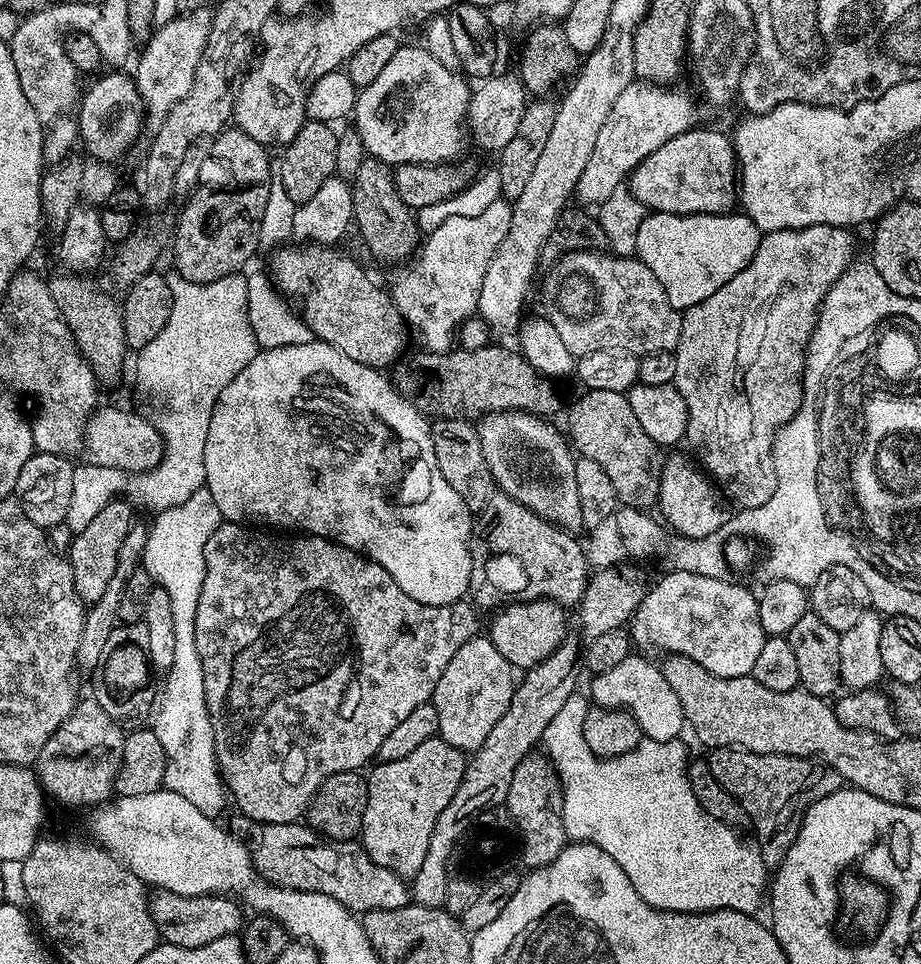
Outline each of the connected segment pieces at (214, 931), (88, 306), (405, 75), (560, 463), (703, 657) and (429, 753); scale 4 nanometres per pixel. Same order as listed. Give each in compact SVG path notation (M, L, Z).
M156 890L151 893L150 903L161 941L174 946L206 946L206 942L218 942L218 938L237 935L246 923L245 909L227 894L187 896Z
M61 271L61 276L48 280L50 294L54 294L54 302L58 302L58 310L68 323L68 329L76 340L78 350L84 360L92 368L97 381L101 385L112 384L120 376L124 368L124 355L130 352L126 342L124 329L124 310L119 299L115 300L91 275Z
M401 46L378 79L359 89L354 126L362 138L365 153L387 164L450 164L463 157L460 155L464 152L464 140L466 144L469 95L469 81L459 71L442 66L424 46Z
M490 412L478 420L478 431L482 442L482 454L486 454L486 466L490 466L495 487L505 496L512 496L519 504L534 510L540 517L546 518L561 528L576 532L583 527L581 502L578 498L576 481L577 457L566 439L554 425L548 424L545 417L534 412Z
M664 572L661 577L653 588L651 585L645 591L642 602L636 607L630 621L631 635L648 648L661 648L664 654L676 653L693 659L699 666L705 667L710 674L719 678L751 676L754 662L766 639L759 617L757 593L752 593L740 584L731 584L731 579L728 578L702 578L702 574L685 572Z
M437 734L422 742L411 754L406 754L406 758L377 765L366 776L366 814L362 814L358 840L378 866L386 866L410 882L418 874L426 850L430 850L434 822L438 822L438 814L450 806L450 798L454 798L468 768L468 760L465 753Z

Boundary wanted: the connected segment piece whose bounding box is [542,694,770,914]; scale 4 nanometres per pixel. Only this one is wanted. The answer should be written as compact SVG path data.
M580 694L566 698L562 710L546 726L542 741L543 751L562 781L564 829L569 841L597 844L606 850L622 866L642 899L663 912L713 912L729 908L759 913L760 903L763 900L765 903L770 888L770 870L762 862L759 851L749 841L748 845L736 828L716 820L699 804L688 781L690 755L683 739L658 742L644 738L634 750L603 760L586 744L584 716L590 704L585 697L584 700Z

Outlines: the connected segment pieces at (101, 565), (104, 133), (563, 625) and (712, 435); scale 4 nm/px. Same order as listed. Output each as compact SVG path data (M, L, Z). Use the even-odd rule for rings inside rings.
M115 498L109 501L98 514L94 514L94 519L88 523L86 530L75 533L71 537L66 549L66 559L70 567L74 570L74 586L76 593L85 605L91 606L106 594L106 586L110 586L110 578L114 578L114 566L118 566L118 550L122 547L122 538L130 530L134 522L134 505L127 498Z
M112 70L109 76L100 74L88 89L83 89L78 100L78 140L89 157L105 162L116 162L128 152L128 147L140 136L140 127L146 121L144 100L138 94L135 79L123 76L123 71Z
M552 600L509 603L495 613L497 616L492 620L490 638L494 646L498 646L498 654L502 654L502 658L506 658L506 662L510 662L513 669L533 668L546 658L550 658L550 654L554 654L554 650L558 650L558 646L563 642L570 623L569 617L566 612L564 616L564 612L565 609Z
M825 224L763 233L758 250L754 254L752 261L746 266L746 270L734 274L734 278L730 278L730 282L726 282L726 286L722 286L722 290L714 290L710 294L710 298L706 298L706 302L698 302L698 306L683 309L681 338L674 351L677 364L674 383L682 394L688 411L686 444L693 448L691 451L694 453L695 459L702 465L704 471L712 477L713 481L733 501L736 499L740 503L739 507L741 509L762 506L762 502L770 502L770 498L774 494L776 475L774 474L772 447L780 427L795 418L804 401L804 357L808 354L808 341L811 340L812 332L816 329L816 315L820 312L820 307L830 290L830 286L834 286L834 282L838 282L840 275L848 269L849 264L853 263L854 256L852 256L852 251L855 250L856 244L852 241L852 234L849 229L826 226Z

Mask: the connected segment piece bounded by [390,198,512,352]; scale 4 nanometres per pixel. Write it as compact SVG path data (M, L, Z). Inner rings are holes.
M501 198L490 202L482 214L448 218L438 230L427 233L409 268L393 278L390 295L396 309L405 325L420 335L427 351L453 351L460 325L477 315L482 280L506 230L510 230L511 217L511 203Z

